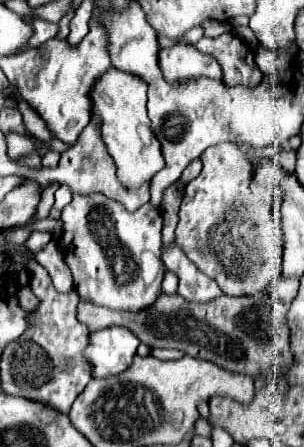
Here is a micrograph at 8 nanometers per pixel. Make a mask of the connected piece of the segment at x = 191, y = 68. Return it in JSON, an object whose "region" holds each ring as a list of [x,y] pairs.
{"region":[[[180,43],[160,49],[158,65],[160,71],[164,73],[164,79],[172,85],[180,85],[184,81],[200,77],[222,81],[222,69],[218,61],[210,55],[200,53],[194,45]]]}

